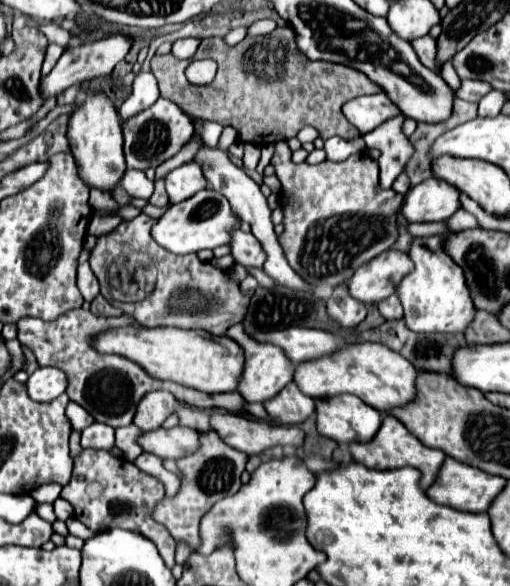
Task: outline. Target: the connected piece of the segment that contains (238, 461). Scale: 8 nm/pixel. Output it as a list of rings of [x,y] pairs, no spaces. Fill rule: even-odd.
[[[214,431],[200,433],[200,441],[202,441],[200,451],[186,455],[186,457],[176,461],[180,471],[184,473],[180,493],[172,499],[164,497],[152,512],[154,520],[163,524],[170,531],[170,535],[174,537],[176,543],[186,543],[192,551],[196,551],[202,543],[202,539],[200,539],[200,519],[208,513],[208,509],[212,509],[214,503],[218,503],[220,499],[224,499],[228,495],[234,495],[240,489],[240,485],[242,485],[240,475],[242,475],[246,461],[248,461],[248,455],[226,445],[220,439],[220,435],[214,433]]]

